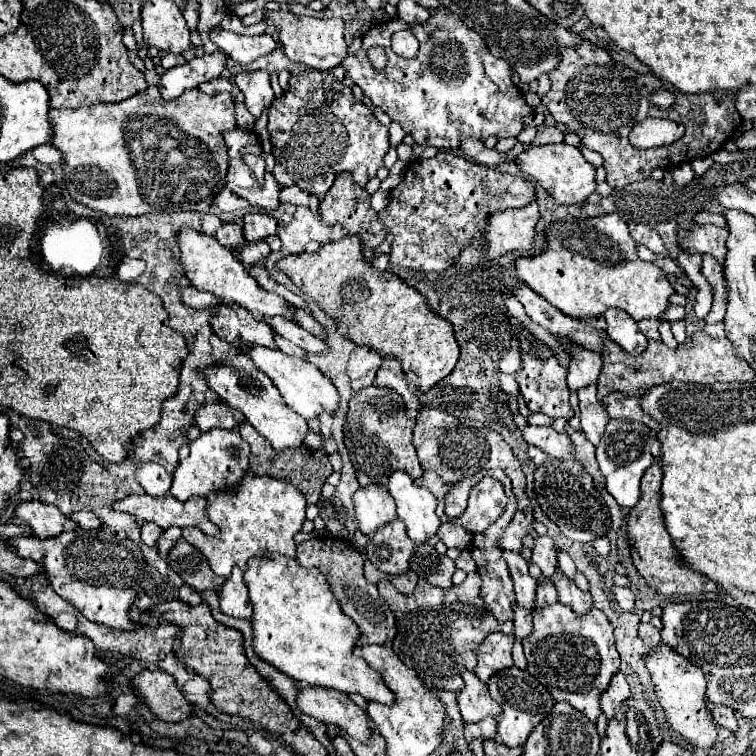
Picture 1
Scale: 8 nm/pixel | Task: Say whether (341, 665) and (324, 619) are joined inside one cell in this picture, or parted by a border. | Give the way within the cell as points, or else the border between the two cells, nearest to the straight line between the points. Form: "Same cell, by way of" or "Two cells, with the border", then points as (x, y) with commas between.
Same cell, by way of (336, 641)

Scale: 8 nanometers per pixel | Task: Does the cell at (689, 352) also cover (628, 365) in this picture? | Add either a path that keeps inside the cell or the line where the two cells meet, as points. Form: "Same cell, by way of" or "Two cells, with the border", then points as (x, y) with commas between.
Same cell, by way of (652, 360)

